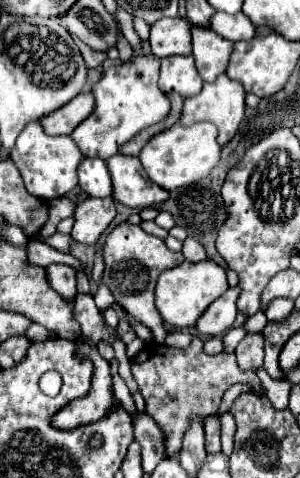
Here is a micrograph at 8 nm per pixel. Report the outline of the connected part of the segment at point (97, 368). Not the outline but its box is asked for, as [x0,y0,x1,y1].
[50,337,120,429]

